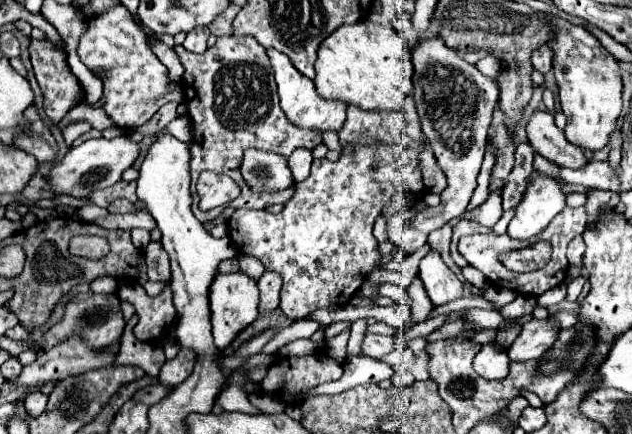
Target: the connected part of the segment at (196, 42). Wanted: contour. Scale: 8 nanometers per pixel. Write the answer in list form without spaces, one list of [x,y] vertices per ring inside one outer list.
[[[194,27],[194,31],[186,35],[186,41],[182,45],[192,53],[204,53],[206,41],[208,41],[208,27]]]

